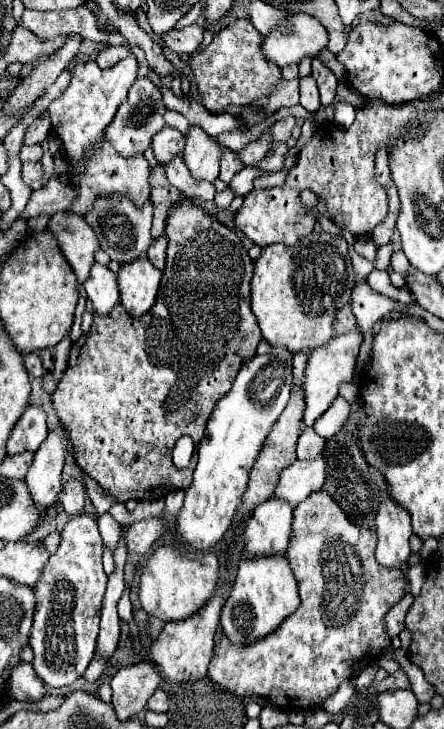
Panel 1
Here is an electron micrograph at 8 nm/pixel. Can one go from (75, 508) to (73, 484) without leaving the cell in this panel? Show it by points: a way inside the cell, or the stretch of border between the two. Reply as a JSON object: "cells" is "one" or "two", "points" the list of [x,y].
{"cells":"one","points":[[70,496]]}

